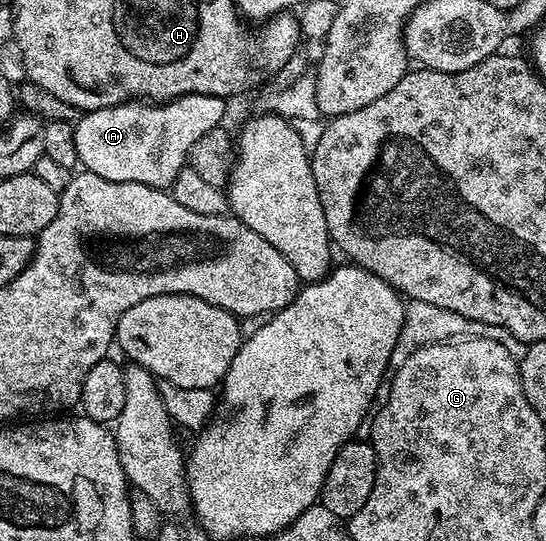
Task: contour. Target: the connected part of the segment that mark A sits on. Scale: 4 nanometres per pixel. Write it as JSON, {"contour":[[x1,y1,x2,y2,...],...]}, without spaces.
{"contour":[[193,97,174,98,171,102,161,104,151,104,146,100,135,100,119,106,85,111,81,120,73,123,79,163,89,173,104,176,104,180,148,184,155,188,173,187,176,176,182,171,182,167,187,165,192,144,196,140,200,140,200,136,204,136,206,130,211,130,220,122,218,110,214,107,217,105,210,104,207,110,202,110,198,115,194,115,190,111,194,102]]}

